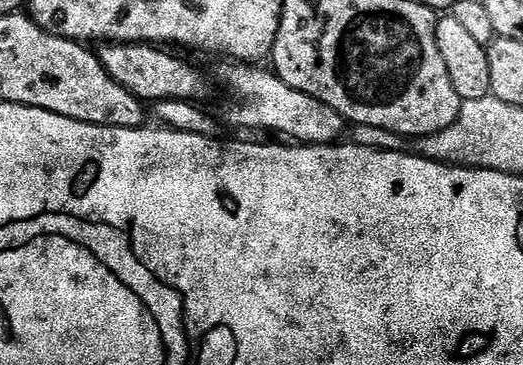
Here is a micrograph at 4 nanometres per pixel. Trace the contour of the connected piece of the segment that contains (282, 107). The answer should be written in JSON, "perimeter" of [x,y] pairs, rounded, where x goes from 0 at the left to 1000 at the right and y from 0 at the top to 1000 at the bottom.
{"perimeter":[[[447,164],[426,178],[434,181],[421,186],[419,225],[442,266],[434,290],[438,342],[465,356],[520,356],[526,367],[543,367],[549,375],[543,381],[589,400],[631,400],[654,381],[648,375],[656,367],[660,326],[629,296],[629,285],[583,252],[568,252],[568,241],[553,241],[532,203],[516,189],[501,192],[501,178]]]}

